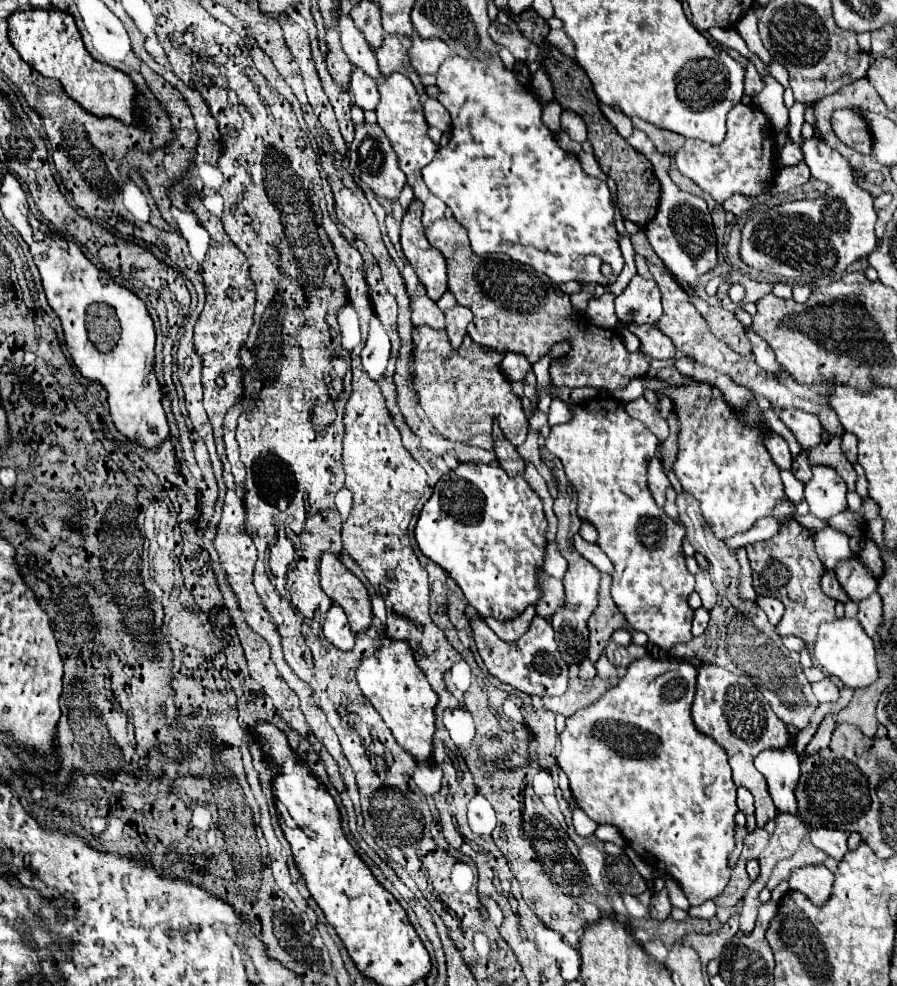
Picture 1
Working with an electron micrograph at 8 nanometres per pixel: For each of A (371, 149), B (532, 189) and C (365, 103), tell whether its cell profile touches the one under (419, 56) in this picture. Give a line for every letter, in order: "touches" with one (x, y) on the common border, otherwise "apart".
A: apart
B: touches (442, 64)
C: apart

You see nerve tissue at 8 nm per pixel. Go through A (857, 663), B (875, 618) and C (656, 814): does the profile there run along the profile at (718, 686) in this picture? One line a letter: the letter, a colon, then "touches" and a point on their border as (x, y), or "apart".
A: apart
B: apart
C: touches (708, 734)

